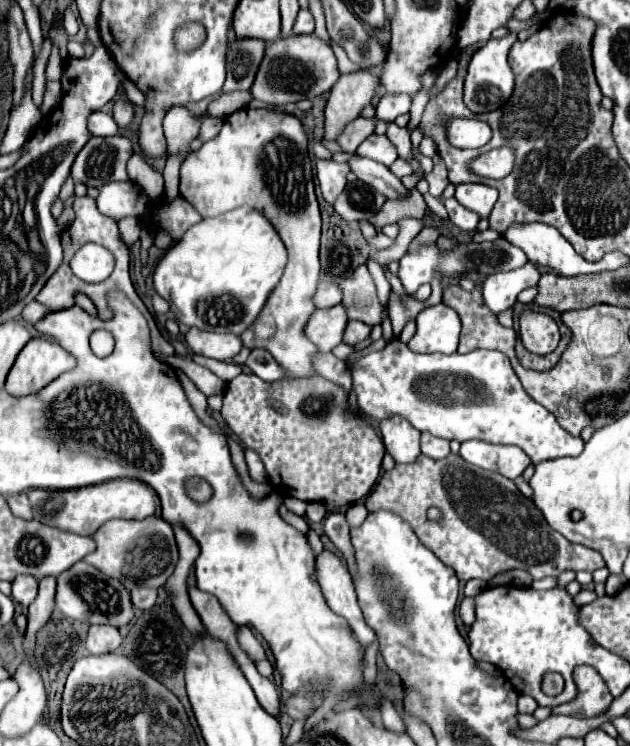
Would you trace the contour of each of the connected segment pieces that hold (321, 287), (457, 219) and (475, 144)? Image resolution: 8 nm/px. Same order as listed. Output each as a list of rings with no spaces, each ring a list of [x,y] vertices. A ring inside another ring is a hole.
[[[320,282],[314,296],[312,296],[312,302],[314,302],[316,308],[332,308],[332,306],[340,304],[340,288],[338,288],[338,284]]]
[[[446,198],[444,200],[444,206],[448,210],[448,218],[452,224],[456,224],[460,230],[466,230],[466,232],[472,232],[476,226],[478,226],[478,214],[472,214],[470,210],[466,210],[464,206],[458,204],[456,198]]]
[[[450,118],[446,122],[446,138],[456,148],[482,148],[492,136],[492,130],[482,120]]]

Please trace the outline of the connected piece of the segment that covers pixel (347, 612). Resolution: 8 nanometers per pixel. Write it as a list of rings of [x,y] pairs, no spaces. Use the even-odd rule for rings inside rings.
[[[322,550],[316,556],[316,576],[318,576],[318,584],[322,586],[324,598],[328,602],[328,606],[344,616],[356,636],[356,640],[364,646],[370,646],[370,642],[376,640],[374,630],[364,622],[362,610],[358,606],[356,600],[356,592],[354,592],[354,584],[352,584],[352,576],[346,568],[346,562],[336,556],[330,550]]]

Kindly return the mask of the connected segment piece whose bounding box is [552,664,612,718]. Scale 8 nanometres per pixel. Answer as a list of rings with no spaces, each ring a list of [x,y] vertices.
[[[576,666],[574,684],[578,684],[578,696],[562,706],[552,708],[552,714],[592,718],[596,714],[602,714],[610,706],[612,694],[602,676],[592,666]]]

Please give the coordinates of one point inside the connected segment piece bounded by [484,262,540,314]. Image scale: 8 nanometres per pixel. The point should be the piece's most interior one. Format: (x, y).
(500, 290)

